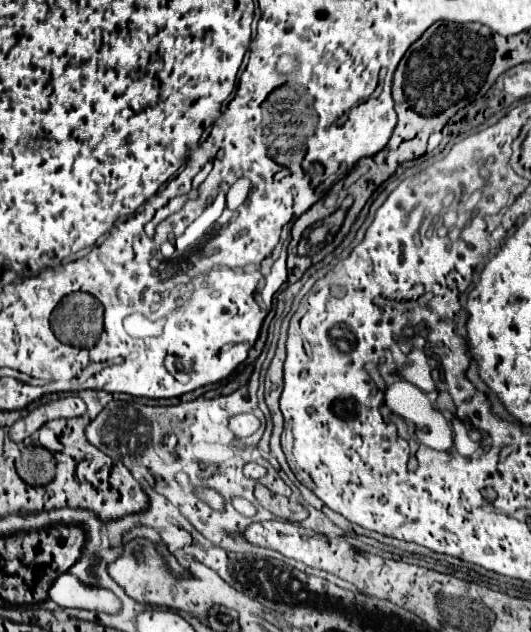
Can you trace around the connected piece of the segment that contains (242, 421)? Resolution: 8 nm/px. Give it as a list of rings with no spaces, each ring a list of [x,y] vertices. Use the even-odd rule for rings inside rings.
[[[240,414],[230,422],[230,428],[238,438],[246,438],[246,436],[252,436],[260,428],[260,420],[252,414]]]

